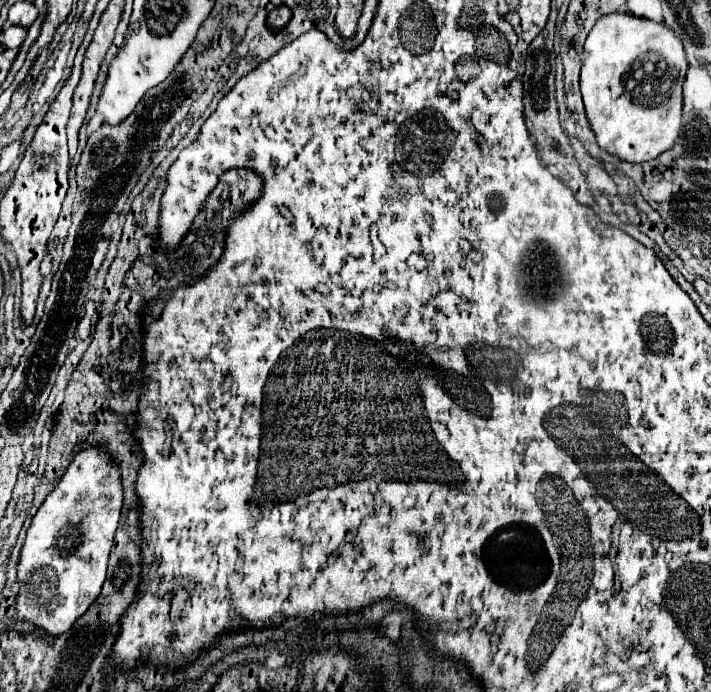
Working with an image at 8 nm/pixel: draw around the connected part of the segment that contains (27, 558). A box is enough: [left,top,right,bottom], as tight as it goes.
[17,445,123,635]

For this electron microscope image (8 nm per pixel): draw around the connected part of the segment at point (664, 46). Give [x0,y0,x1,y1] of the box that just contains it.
[581,13,687,163]

